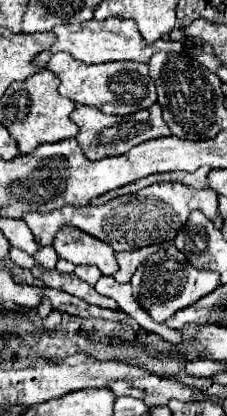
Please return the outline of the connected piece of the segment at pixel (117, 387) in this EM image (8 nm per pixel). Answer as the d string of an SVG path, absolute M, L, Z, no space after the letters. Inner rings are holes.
M117 382L117 384L111 384L111 390L115 392L115 396L133 396L133 398L143 398L143 392L135 392L135 388L131 388L129 384L123 384L123 382Z

